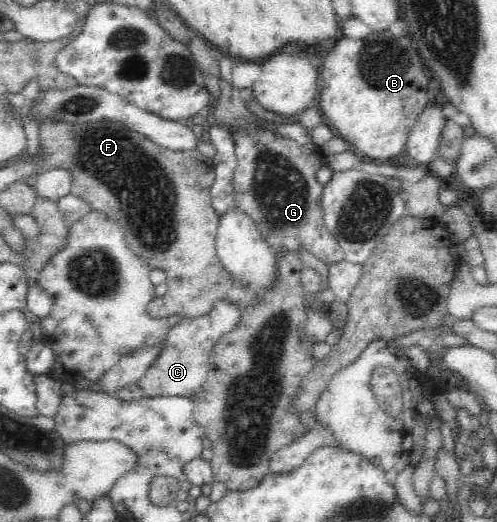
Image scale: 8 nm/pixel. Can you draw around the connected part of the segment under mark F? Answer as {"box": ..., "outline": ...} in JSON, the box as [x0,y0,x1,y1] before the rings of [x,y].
{"box":[39,120,258,320],"outline":[[[42,120],[39,123],[39,128],[39,145],[41,146],[39,153],[41,153],[43,161],[45,161],[45,167],[67,169],[73,177],[71,193],[76,197],[82,198],[92,210],[106,213],[108,218],[113,220],[125,234],[125,241],[128,243],[128,248],[140,260],[146,262],[146,264],[151,267],[151,270],[157,269],[167,274],[167,280],[165,281],[168,286],[167,292],[163,296],[155,296],[147,305],[147,312],[150,317],[156,320],[168,318],[170,315],[179,315],[186,318],[200,317],[200,315],[206,315],[206,313],[212,309],[212,305],[214,305],[216,301],[220,301],[220,299],[229,299],[232,303],[239,305],[241,309],[242,307],[248,307],[248,305],[254,305],[254,301],[258,299],[256,292],[250,288],[246,288],[240,280],[232,278],[232,274],[228,273],[228,270],[224,268],[217,255],[215,240],[217,237],[219,216],[216,214],[216,210],[214,210],[214,205],[210,197],[210,185],[212,184],[212,179],[214,179],[214,168],[212,169],[210,163],[204,163],[200,156],[191,151],[172,151],[171,149],[166,149],[118,122],[100,121],[68,124]]]}

